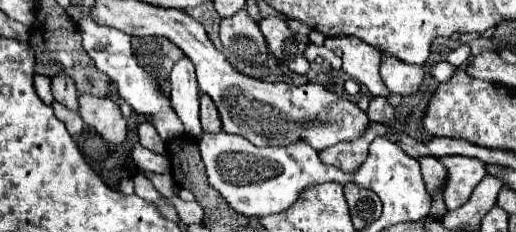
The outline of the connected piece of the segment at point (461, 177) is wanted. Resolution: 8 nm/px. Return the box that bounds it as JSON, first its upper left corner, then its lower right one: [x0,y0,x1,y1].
[441,156,487,210]

